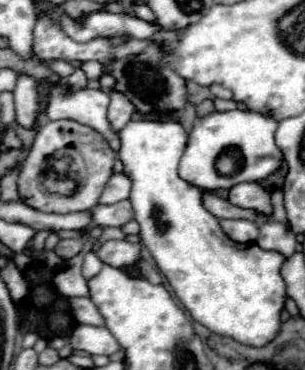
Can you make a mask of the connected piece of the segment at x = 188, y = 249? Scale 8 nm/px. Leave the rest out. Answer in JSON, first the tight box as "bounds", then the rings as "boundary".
{"bounds":[118,120,286,344],"boundary":[[[130,120],[120,130],[120,140],[122,148],[118,152],[118,158],[124,162],[124,174],[132,180],[130,202],[134,208],[134,218],[140,224],[142,244],[154,256],[160,272],[170,282],[176,298],[184,304],[190,316],[208,330],[222,336],[230,336],[242,344],[268,344],[278,332],[280,314],[286,302],[286,284],[280,276],[280,268],[286,258],[280,252],[262,250],[252,242],[236,244],[220,230],[218,218],[202,206],[204,192],[178,176],[178,162],[184,154],[188,140],[188,134],[178,120]]]}

